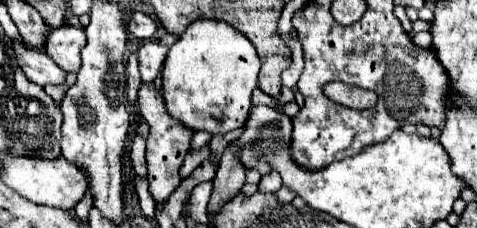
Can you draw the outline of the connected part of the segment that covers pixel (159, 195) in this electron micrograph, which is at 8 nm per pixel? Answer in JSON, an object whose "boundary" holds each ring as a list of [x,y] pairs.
{"boundary":[[[140,84],[138,88],[138,108],[142,118],[146,120],[150,132],[148,132],[148,144],[146,144],[146,162],[148,162],[148,180],[150,180],[150,194],[158,204],[164,204],[168,196],[178,188],[180,184],[180,166],[184,162],[184,156],[190,152],[190,136],[194,130],[184,128],[182,122],[174,120],[166,112],[166,104],[162,98],[162,90],[152,84]]]}

